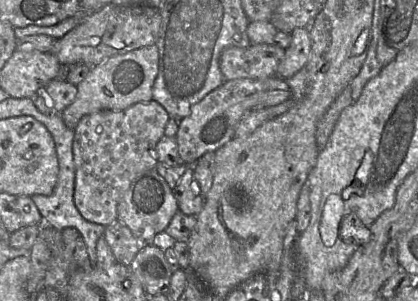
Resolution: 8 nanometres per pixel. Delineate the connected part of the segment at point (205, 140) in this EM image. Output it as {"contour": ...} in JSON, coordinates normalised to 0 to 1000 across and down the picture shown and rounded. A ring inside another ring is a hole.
{"contour":[[[665,252],[632,262],[565,262],[538,269],[469,342],[450,385],[426,405],[419,462],[426,505],[447,551],[462,551],[495,505],[517,505],[560,458],[574,399],[596,372],[667,349],[696,326],[684,269]]]}

